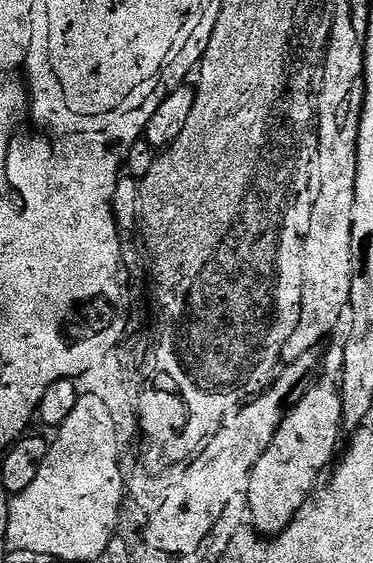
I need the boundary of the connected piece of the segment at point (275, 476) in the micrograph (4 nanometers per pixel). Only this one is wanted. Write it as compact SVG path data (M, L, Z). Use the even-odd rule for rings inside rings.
M333 381L318 384L319 382L313 383L302 400L284 417L270 446L266 447L249 474L246 497L248 496L248 512L252 515L251 527L265 538L275 538L286 530L286 526L290 526L292 519L300 513L302 506L313 495L317 487L316 479L323 474L324 467L333 463L332 455L335 454L336 443L340 440L340 430L344 428L344 407L339 387Z

